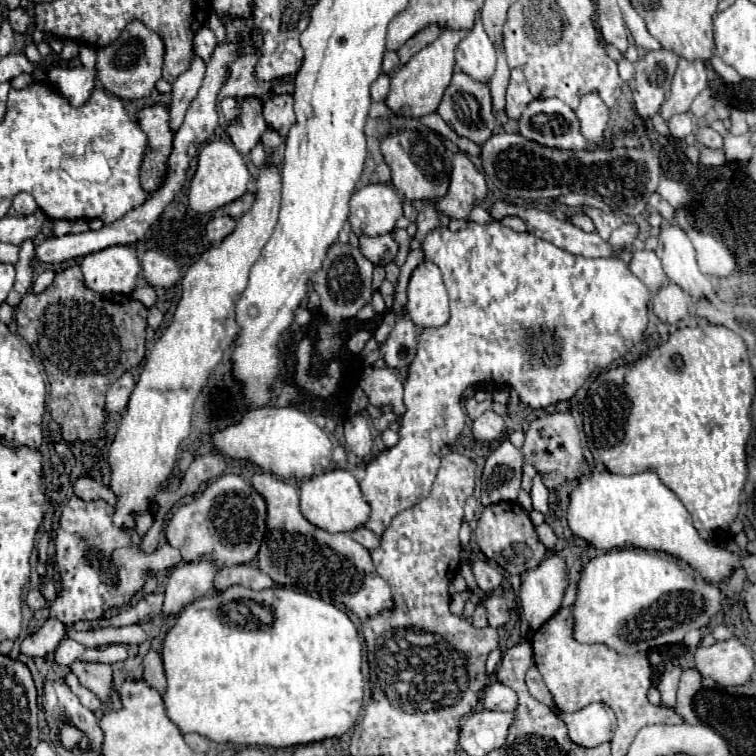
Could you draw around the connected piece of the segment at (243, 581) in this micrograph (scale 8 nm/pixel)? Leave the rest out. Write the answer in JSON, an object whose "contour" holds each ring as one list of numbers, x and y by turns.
{"contour":[[241,563,235,567,225,567,217,573,215,587,219,591,225,591,229,585,243,585,253,591,261,591,261,589,273,587,275,581,267,573,263,573,259,567,251,567,247,563]]}

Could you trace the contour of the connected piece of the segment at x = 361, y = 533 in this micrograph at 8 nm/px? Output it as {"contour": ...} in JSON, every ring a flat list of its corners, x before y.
{"contour":[[357,527,355,531,351,531,351,537,357,541,357,543,361,543,365,549,373,549,373,547,377,547,379,545,379,537,375,537,369,529,365,529,365,527]]}

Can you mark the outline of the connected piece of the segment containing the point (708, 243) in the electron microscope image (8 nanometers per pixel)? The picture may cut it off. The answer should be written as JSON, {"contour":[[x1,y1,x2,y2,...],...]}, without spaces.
{"contour":[[697,229,687,231,695,251,697,251,697,263,699,269,705,275,711,277,729,277,735,273,735,257,731,255,731,251,727,251,725,243,717,241,711,235,703,235]]}

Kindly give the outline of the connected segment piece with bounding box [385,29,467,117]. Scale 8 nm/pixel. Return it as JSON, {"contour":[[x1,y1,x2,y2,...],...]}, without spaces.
{"contour":[[445,29,435,43,429,43,423,51,413,55,407,65,403,65,399,71,391,77,391,91,385,99,387,107,393,109,397,115,409,115,409,117,423,117,429,113,435,113,445,89,451,83,451,75,455,69,455,47,459,45,459,39,467,37,467,29,451,31]]}

